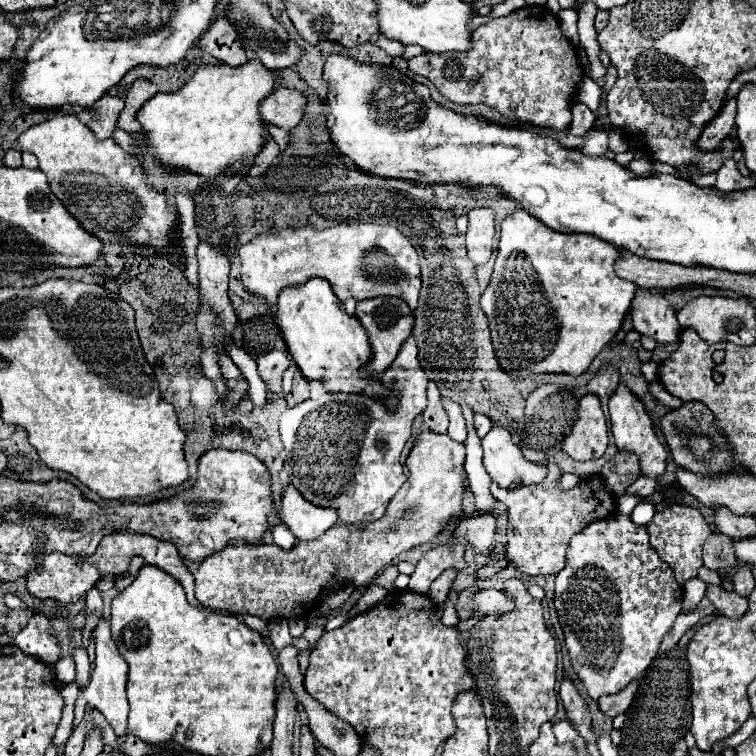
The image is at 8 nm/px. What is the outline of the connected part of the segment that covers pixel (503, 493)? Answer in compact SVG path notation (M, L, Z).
M548 463L548 477L538 485L516 487L512 491L506 491L506 489L500 489L498 485L492 485L490 491L498 501L506 503L506 507L508 507L510 521L508 521L506 557L526 575L556 575L564 567L564 553L566 553L570 537L580 533L588 523L592 523L596 519L604 519L616 511L614 497L606 491L600 477L588 477L572 491L562 491L560 489L560 469L554 463Z

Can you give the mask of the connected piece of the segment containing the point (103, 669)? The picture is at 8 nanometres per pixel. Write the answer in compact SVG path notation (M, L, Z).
M100 617L98 625L92 629L90 639L92 639L94 649L96 649L96 659L94 659L94 669L92 669L92 675L90 675L90 683L86 685L86 691L78 695L75 701L73 728L83 720L85 706L92 705L106 717L106 721L112 725L114 733L118 737L122 737L122 735L128 733L126 731L126 719L128 719L128 699L126 699L128 665L120 657L120 653L116 649L116 643L110 637L110 623L104 617Z

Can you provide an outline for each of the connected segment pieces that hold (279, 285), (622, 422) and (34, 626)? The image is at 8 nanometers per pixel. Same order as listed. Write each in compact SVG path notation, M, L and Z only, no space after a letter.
M354 223L354 225L336 225L324 231L314 231L312 227L300 229L284 229L284 231L270 231L264 235L254 237L250 243L238 247L238 255L242 259L242 283L250 293L258 293L268 303L278 301L278 293L284 287L306 283L310 277L322 277L330 281L336 297L346 301L354 297L358 301L392 295L400 297L408 303L410 309L416 309L418 295L420 295L420 257L408 237L404 237L396 227L390 225L374 225L374 223Z
M620 385L616 389L616 393L610 397L610 421L612 421L612 435L616 439L616 447L618 451L622 453L634 453L638 457L638 463L640 463L640 475L646 475L646 477L660 477L664 475L666 471L666 449L664 445L660 443L656 431L654 431L654 425L652 425L652 419L650 415L646 413L644 409L644 403L626 387L626 385Z
M35 613L30 619L30 623L26 625L26 629L22 629L16 637L14 637L16 647L22 649L22 653L32 655L42 659L44 663L56 663L58 661L58 643L54 630L49 619L43 613Z

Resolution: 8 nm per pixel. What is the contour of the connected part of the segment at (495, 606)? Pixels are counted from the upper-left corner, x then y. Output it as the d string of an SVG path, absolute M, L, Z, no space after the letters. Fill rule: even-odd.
M482 589L478 591L472 599L470 605L474 611L478 613L494 613L494 611L510 611L514 605L510 599L506 599L506 595L502 591L496 589Z

